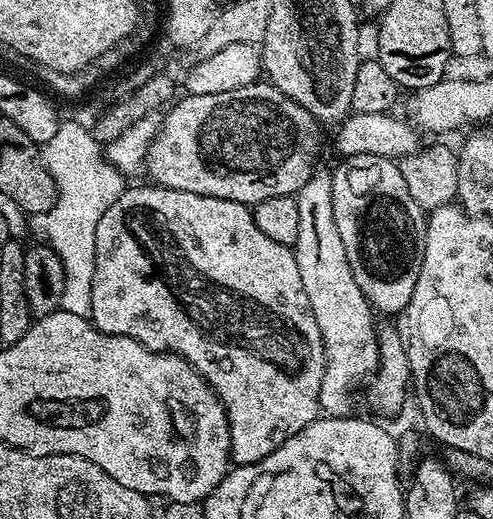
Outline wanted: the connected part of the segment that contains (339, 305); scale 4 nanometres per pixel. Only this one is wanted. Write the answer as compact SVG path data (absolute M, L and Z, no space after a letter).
M314 172L295 196L299 207L299 239L291 248L295 263L299 263L299 279L303 279L303 291L307 291L315 323L319 323L321 338L325 344L325 370L323 383L319 387L321 413L326 417L347 417L354 412L353 392L376 374L377 365L381 362L379 329L378 326L373 326L375 310L363 295L359 283L355 283L355 275L347 259L347 247L343 247L343 238L339 235L339 227L335 225L332 176L328 172Z

